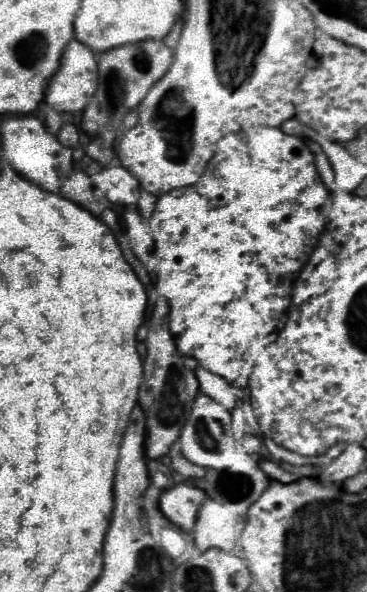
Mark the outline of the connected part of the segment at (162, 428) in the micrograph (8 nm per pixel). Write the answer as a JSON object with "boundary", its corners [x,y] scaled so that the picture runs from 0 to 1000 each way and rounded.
{"boundary":[[[431,508],[398,573],[403,600],[392,606],[392,647],[381,657],[381,688],[398,704],[398,738],[392,738],[392,772],[431,775],[458,765],[463,752],[485,742],[496,718],[518,704],[529,674],[540,671],[540,644],[518,623],[496,617],[496,600],[474,586],[469,566],[458,559],[458,512]]]}

